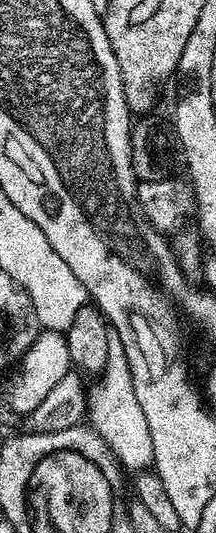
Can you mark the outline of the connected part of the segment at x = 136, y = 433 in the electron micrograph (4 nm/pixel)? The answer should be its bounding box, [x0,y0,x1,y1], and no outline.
[87,334,154,470]

